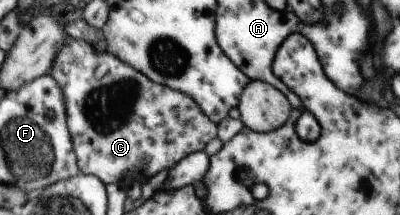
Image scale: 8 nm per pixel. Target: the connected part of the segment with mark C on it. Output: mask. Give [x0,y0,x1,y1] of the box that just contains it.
[49,35,217,191]

